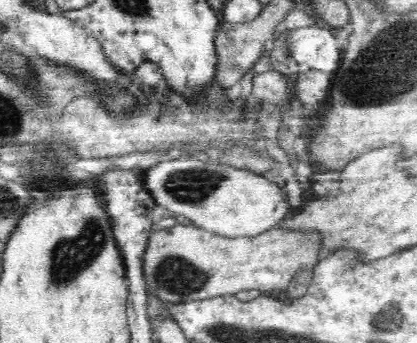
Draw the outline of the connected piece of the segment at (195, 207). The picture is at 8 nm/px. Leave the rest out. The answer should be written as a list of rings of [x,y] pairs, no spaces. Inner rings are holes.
[[[194,156],[153,165],[147,169],[144,184],[155,199],[159,210],[168,209],[175,214],[183,215],[191,220],[194,226],[228,238],[260,235],[279,226],[295,212],[288,204],[285,188],[278,187],[276,183],[262,176],[262,173],[254,173],[249,169],[236,169],[223,163],[211,162],[210,159],[204,162]]]

